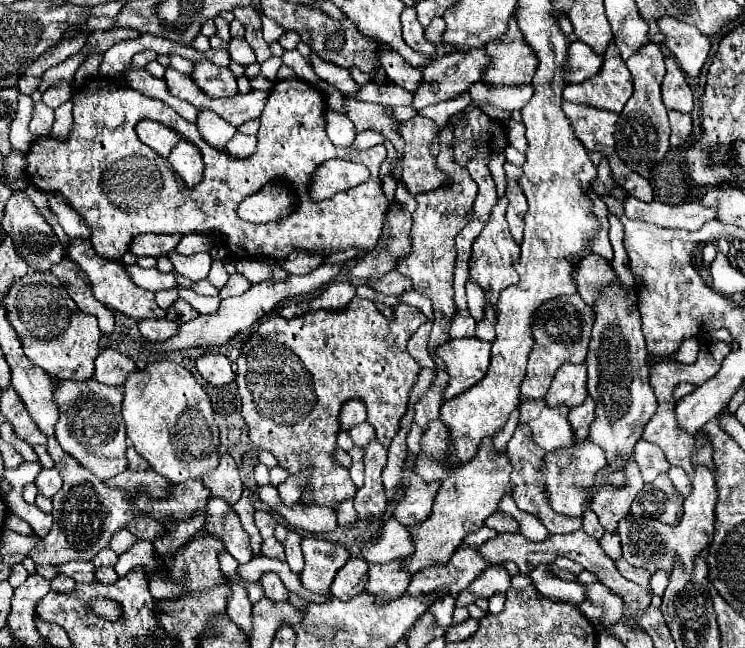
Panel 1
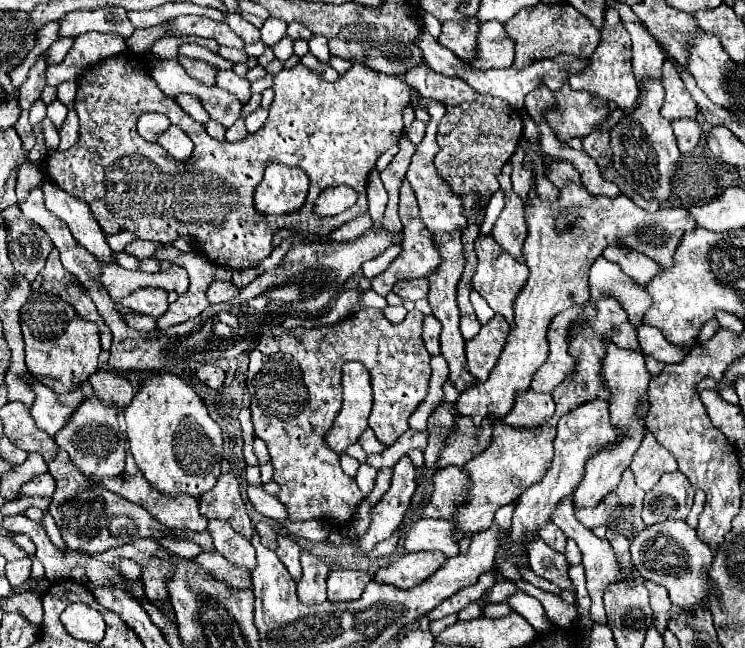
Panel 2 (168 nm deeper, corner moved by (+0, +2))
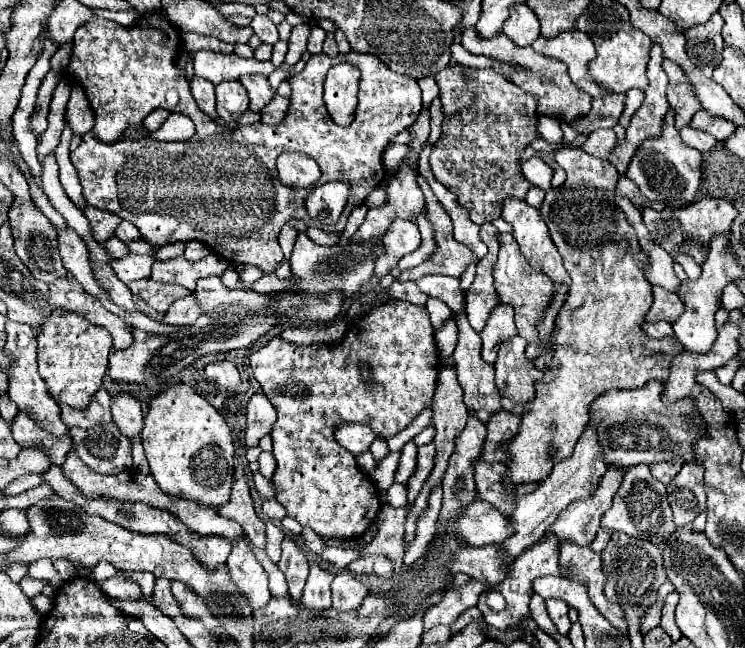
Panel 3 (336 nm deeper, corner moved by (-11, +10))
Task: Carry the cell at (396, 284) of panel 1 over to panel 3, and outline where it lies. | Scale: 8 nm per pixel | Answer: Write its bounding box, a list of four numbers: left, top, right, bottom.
[416,276,464,314]

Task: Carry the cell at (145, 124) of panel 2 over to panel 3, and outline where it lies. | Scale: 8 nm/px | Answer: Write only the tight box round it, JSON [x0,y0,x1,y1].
[144,110,170,132]

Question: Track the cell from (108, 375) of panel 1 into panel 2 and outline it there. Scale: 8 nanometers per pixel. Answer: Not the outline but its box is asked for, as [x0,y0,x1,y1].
[89,370,133,410]

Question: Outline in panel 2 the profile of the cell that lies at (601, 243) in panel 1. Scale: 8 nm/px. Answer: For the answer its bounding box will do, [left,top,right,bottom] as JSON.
[603,244,659,284]

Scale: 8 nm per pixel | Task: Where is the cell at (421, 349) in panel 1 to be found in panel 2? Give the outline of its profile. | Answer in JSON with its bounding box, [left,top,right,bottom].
[423,314,441,356]

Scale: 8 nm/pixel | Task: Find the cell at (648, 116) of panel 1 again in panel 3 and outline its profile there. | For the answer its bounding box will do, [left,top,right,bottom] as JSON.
[626,110,702,208]

